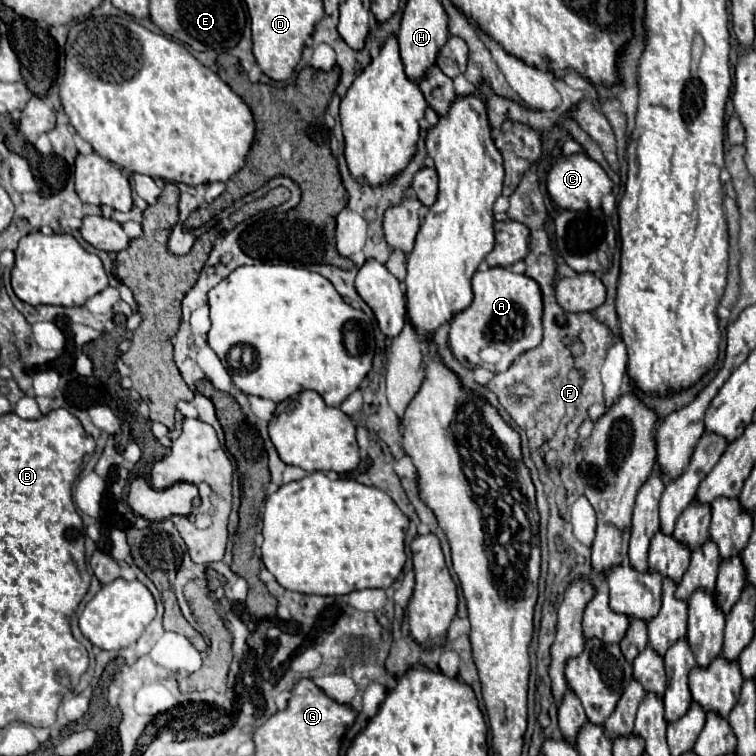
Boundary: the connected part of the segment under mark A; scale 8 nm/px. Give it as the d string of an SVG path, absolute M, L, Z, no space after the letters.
M492 267L486 271L476 271L476 275L472 277L472 291L474 291L472 305L462 313L454 315L450 321L450 349L454 357L468 369L482 365L494 373L500 373L502 369L498 365L482 363L478 357L478 351L486 343L502 343L498 345L502 353L500 363L506 365L508 369L518 355L526 353L528 349L536 347L542 341L540 287L534 279L526 275L516 275L506 267Z

